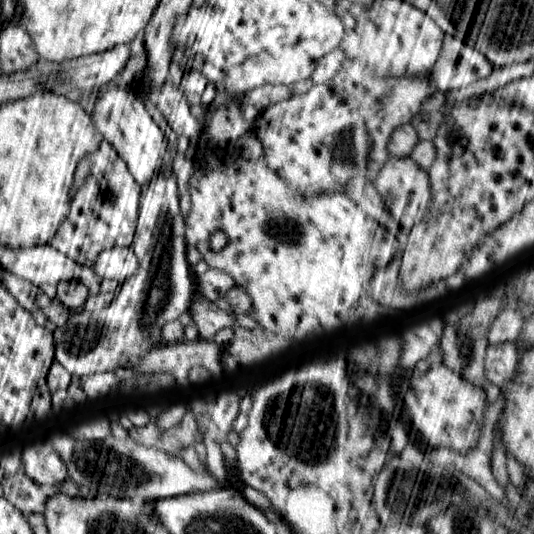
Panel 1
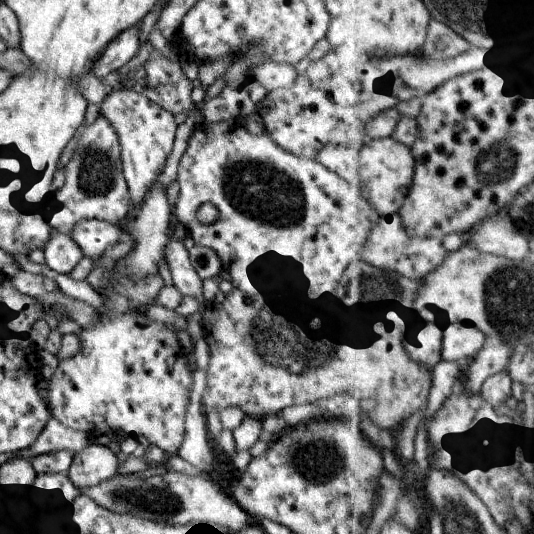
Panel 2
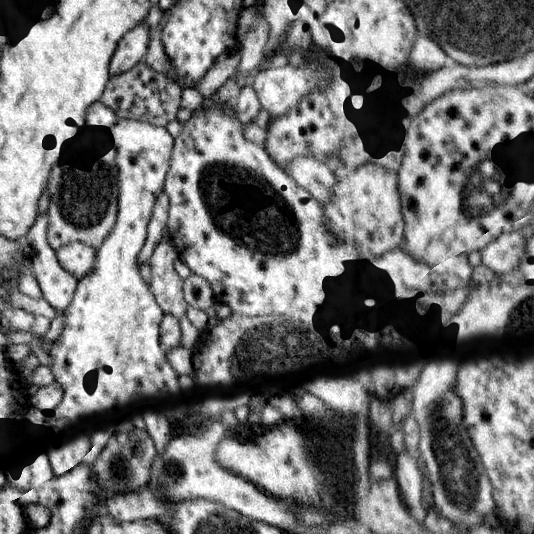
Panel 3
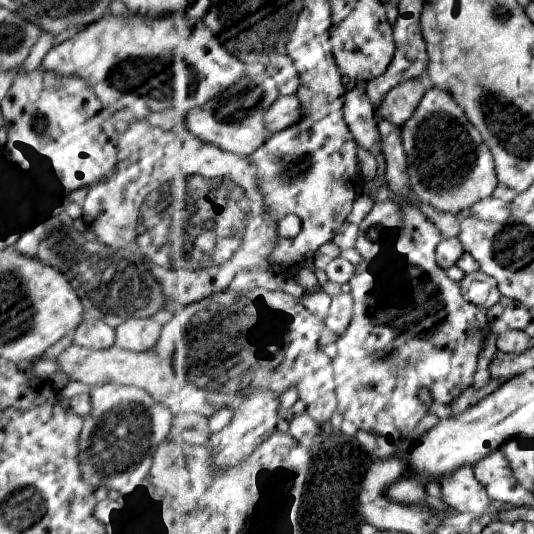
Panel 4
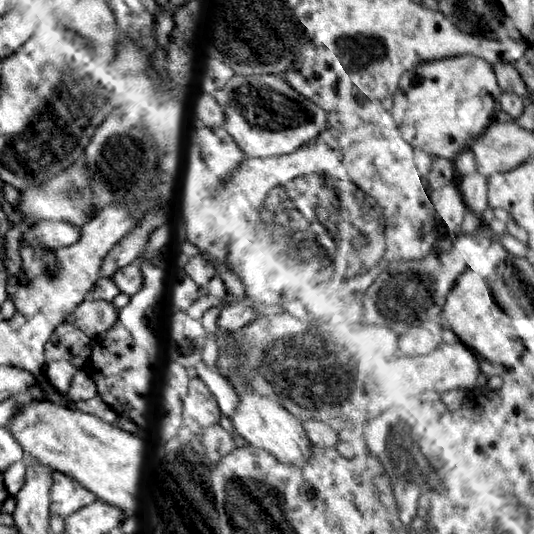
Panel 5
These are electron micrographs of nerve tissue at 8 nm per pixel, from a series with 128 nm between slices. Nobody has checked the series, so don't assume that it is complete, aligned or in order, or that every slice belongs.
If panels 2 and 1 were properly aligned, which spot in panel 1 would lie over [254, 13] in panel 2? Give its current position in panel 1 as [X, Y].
[257, 22]

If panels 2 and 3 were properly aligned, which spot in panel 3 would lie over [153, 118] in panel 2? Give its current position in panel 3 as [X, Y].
[144, 138]

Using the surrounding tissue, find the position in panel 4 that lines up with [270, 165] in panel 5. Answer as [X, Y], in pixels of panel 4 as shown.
[248, 160]

